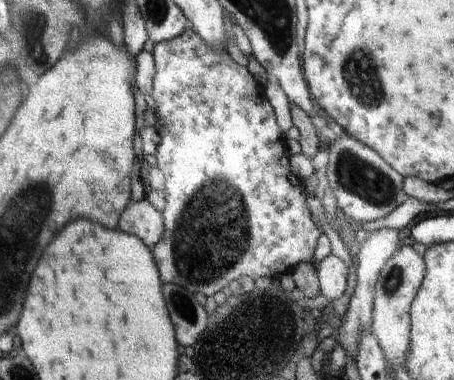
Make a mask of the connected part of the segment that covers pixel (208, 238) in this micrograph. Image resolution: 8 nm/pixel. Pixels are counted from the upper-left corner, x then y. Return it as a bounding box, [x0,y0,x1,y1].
[151,24,321,297]

